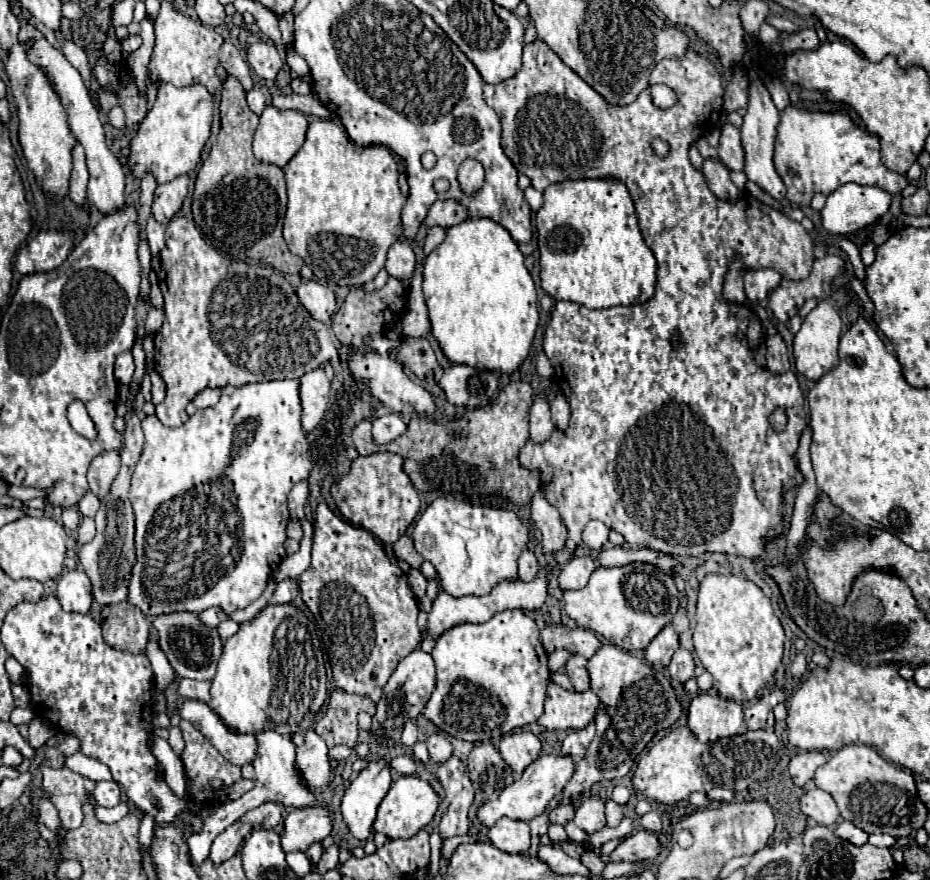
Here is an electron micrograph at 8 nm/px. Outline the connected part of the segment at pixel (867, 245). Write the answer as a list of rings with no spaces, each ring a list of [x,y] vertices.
[[[865,238],[863,246],[861,246],[859,250],[861,250],[863,264],[865,264],[865,266],[871,266],[871,264],[873,264],[873,260],[875,260],[875,244],[871,242],[871,238]]]

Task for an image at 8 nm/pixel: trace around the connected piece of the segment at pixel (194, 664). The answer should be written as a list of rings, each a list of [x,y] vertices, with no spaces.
[[[175,612],[171,616],[157,616],[157,618],[153,618],[153,626],[157,630],[155,638],[157,638],[159,646],[163,648],[173,670],[181,678],[211,680],[215,676],[215,666],[217,666],[217,660],[223,650],[221,638],[217,636],[215,628],[205,630],[205,626],[201,626],[197,614],[191,614],[191,612]]]

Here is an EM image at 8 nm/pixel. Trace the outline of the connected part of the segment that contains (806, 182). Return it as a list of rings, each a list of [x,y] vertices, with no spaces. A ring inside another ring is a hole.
[[[789,106],[781,112],[781,122],[779,122],[777,140],[775,140],[775,168],[787,186],[787,200],[801,208],[807,208],[811,204],[813,194],[817,194],[817,192],[831,194],[833,190],[837,190],[839,186],[843,186],[847,182],[855,182],[861,186],[879,184],[879,188],[883,188],[889,194],[897,194],[907,186],[905,176],[891,172],[889,168],[883,166],[881,154],[879,154],[879,138],[871,136],[867,130],[855,126],[847,114],[807,112],[807,110],[797,110],[793,106]]]

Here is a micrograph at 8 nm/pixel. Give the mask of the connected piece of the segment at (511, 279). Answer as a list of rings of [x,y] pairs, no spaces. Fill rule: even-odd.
[[[477,218],[449,228],[445,242],[425,258],[423,294],[429,308],[431,332],[449,362],[499,374],[513,374],[529,356],[539,324],[537,290],[529,270],[523,264],[523,254],[509,232],[497,222],[489,218]]]

